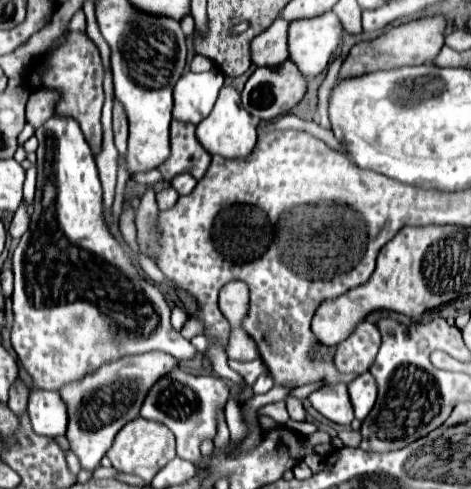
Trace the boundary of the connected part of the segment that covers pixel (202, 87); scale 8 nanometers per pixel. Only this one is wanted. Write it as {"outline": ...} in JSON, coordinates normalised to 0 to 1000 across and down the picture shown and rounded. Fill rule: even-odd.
{"outline":[[[450,141],[437,149],[395,149],[369,174],[365,239],[391,252],[420,256],[454,219],[463,186],[476,170],[476,149]]]}

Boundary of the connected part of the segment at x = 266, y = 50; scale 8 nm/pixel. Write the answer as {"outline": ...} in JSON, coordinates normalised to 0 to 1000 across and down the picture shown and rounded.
{"outline":[[[590,35],[565,63],[531,84],[531,121],[544,137],[590,137],[611,121],[611,43]]]}

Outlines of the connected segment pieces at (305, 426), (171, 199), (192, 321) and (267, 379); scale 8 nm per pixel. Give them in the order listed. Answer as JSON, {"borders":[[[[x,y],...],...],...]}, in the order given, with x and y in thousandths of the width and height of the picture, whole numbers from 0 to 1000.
{"borders":[[[[616,857],[607,873],[643,892],[656,892],[673,881],[673,873],[656,861],[631,863]]],[[[357,382],[352,391],[344,391],[344,395],[331,399],[331,411],[335,411],[335,423],[340,427],[361,427],[378,405],[380,397],[369,391],[369,382]]],[[[403,648],[384,673],[384,685],[399,695],[406,695],[418,685],[433,683],[433,667],[425,654]]],[[[561,759],[561,763],[544,775],[544,783],[539,783],[539,804],[544,804],[544,808],[556,808],[556,804],[565,804],[577,787],[582,787],[582,775],[573,771],[573,763]]]]}

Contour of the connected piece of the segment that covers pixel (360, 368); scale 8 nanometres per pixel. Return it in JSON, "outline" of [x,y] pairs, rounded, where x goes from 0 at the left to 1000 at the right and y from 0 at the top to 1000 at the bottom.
{"outline":[[[769,656],[760,673],[743,685],[743,693],[726,697],[709,722],[709,746],[718,763],[769,767],[794,742],[794,730],[807,710],[807,681],[794,661]]]}

